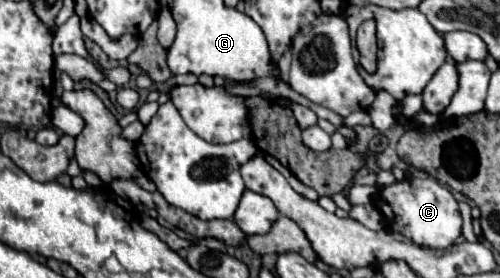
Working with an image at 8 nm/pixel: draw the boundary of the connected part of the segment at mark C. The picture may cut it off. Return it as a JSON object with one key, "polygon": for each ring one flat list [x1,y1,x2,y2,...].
{"polygon":[[408,179,392,183,382,189,382,197,376,199,376,207,384,215,384,225,390,231,406,235,428,249,446,249,462,235,462,215,458,211,458,203,452,193,434,179]]}

